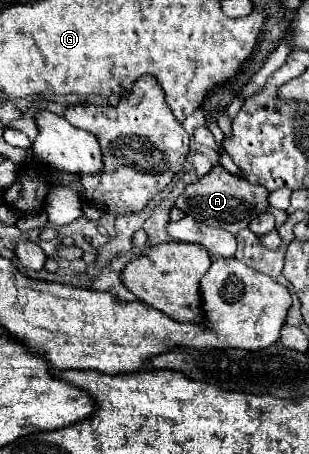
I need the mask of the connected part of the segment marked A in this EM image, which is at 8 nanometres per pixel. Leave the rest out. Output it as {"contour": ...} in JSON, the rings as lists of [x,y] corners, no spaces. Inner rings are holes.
{"contour":[[[214,166],[206,176],[186,186],[186,190],[176,198],[176,208],[186,212],[188,216],[194,216],[194,220],[202,220],[202,224],[238,234],[238,230],[246,228],[254,216],[270,208],[268,194],[270,192],[266,188],[260,188],[240,176],[234,176],[222,166]]]}

